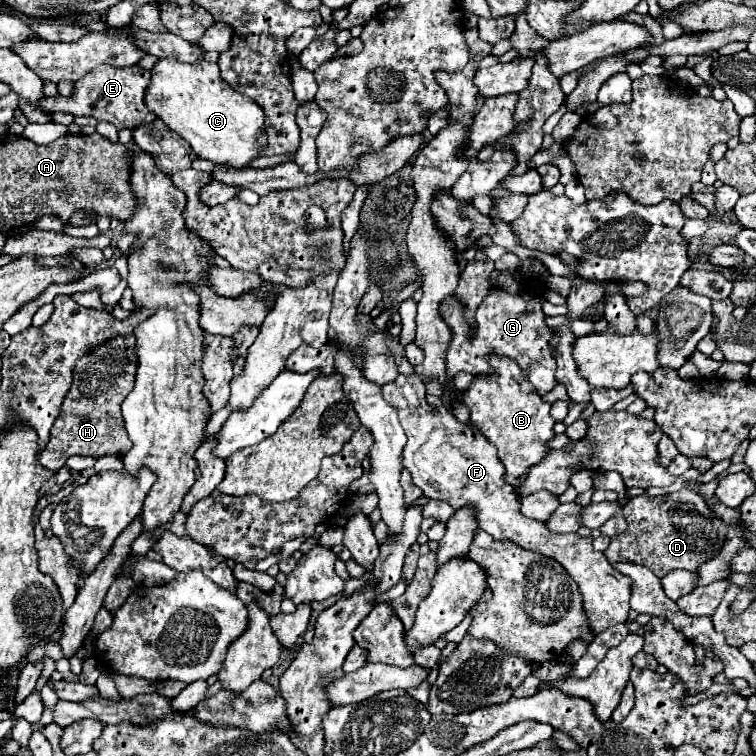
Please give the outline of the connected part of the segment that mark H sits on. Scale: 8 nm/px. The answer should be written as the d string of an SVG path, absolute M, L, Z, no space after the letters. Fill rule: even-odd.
M119 336L111 342L105 342L97 346L91 354L79 358L75 370L73 370L73 386L65 396L65 402L61 406L61 414L55 420L51 428L51 438L45 450L41 452L39 460L49 470L59 470L65 466L65 460L79 454L79 456L117 456L123 458L127 450L131 448L131 440L125 432L123 418L121 418L121 402L131 392L133 380L135 380L135 360L131 356L131 348L135 344L135 336ZM125 358L127 362L119 366L119 374L111 374L113 378L101 378L97 380L97 364L115 362ZM103 388L103 390L101 390Z

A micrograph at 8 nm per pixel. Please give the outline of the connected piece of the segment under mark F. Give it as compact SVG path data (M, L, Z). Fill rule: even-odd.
M399 374L381 390L385 402L397 410L401 426L409 438L403 452L403 466L411 472L413 484L417 484L427 498L445 500L453 508L473 504L477 508L479 528L493 538L511 540L521 548L555 558L579 584L583 608L587 610L593 634L627 620L631 578L619 574L601 552L595 552L591 538L583 538L579 534L555 534L547 530L545 522L523 518L523 514L519 514L519 494L515 494L515 486L505 482L505 466L499 462L495 446L491 446L479 430L457 422L445 406L435 408L427 404L425 386L417 376Z

